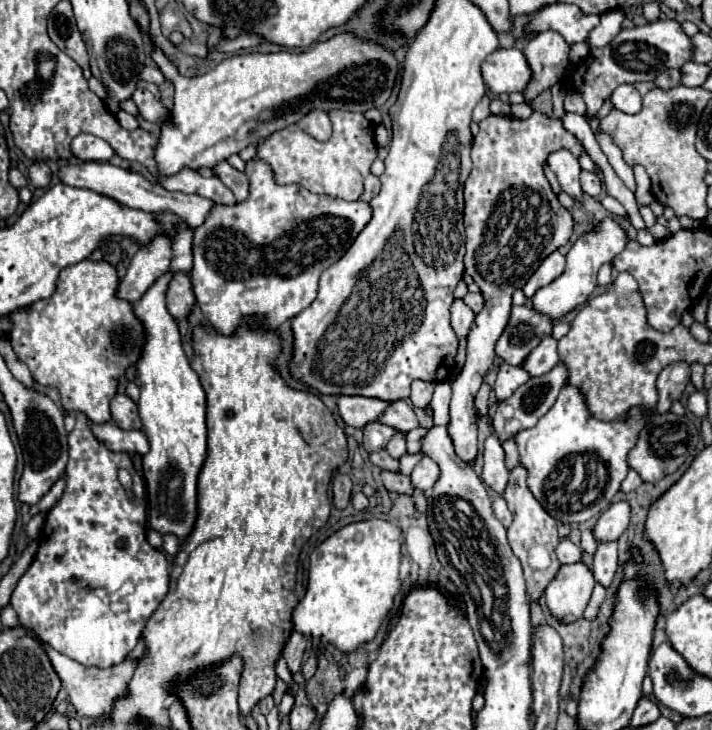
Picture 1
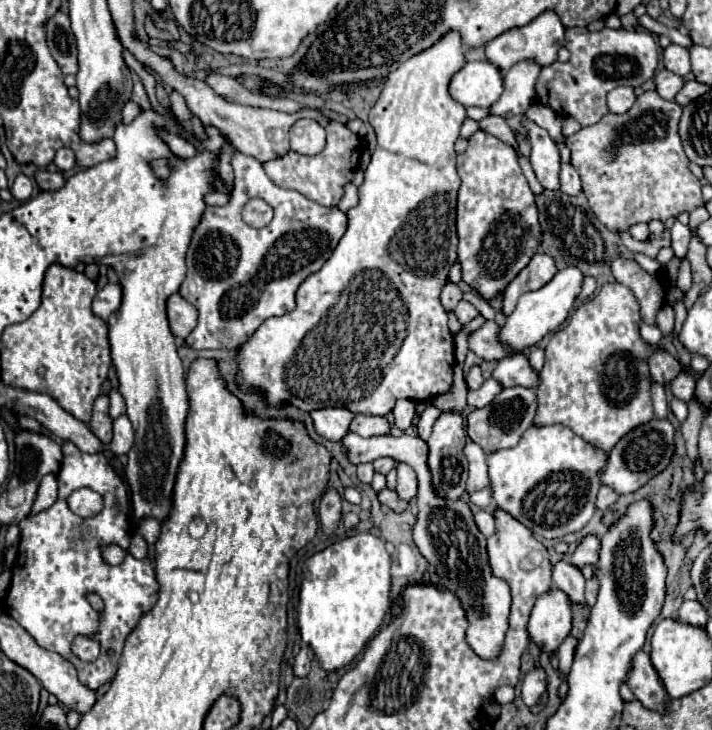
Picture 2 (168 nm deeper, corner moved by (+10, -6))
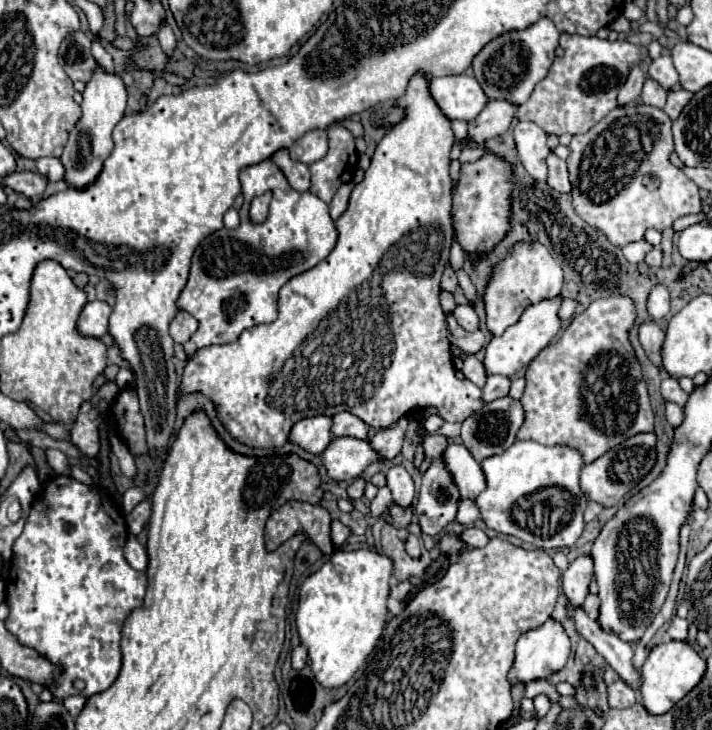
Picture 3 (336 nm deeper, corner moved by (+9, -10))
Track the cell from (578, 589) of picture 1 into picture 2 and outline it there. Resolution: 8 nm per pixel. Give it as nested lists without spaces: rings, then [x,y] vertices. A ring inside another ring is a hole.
[[[551,588],[541,594],[531,612],[529,640],[547,652],[555,652],[571,632],[571,610],[573,604],[563,590]]]

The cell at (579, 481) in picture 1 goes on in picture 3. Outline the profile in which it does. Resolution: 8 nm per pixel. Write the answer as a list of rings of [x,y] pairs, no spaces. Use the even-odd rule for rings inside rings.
[[[518,440],[504,454],[490,456],[482,462],[486,490],[474,500],[474,504],[478,506],[480,518],[484,520],[486,528],[498,534],[516,536],[524,542],[534,544],[540,550],[564,546],[570,548],[584,530],[582,514],[588,504],[586,496],[578,486],[578,470],[582,470],[582,466],[584,466],[582,456],[576,450],[570,450],[566,446],[544,446],[534,440]]]

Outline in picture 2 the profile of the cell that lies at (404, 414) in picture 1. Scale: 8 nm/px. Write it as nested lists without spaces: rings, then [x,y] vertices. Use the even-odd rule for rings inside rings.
[[[357,414],[351,422],[351,432],[357,432],[361,436],[379,436],[379,434],[389,434],[391,424],[385,416],[365,416]]]

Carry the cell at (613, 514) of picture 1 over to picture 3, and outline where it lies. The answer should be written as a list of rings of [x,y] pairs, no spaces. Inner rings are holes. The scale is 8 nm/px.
[[[590,556],[576,558],[568,570],[562,574],[562,592],[566,596],[566,608],[576,610],[584,604],[584,598],[588,594],[588,584],[594,576],[594,564]]]

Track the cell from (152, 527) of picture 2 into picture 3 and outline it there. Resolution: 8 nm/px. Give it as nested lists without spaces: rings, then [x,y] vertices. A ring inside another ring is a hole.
[[[142,500],[128,516],[126,516],[126,524],[128,524],[128,530],[130,534],[138,536],[144,528],[144,524],[148,522],[150,518],[150,500]]]

